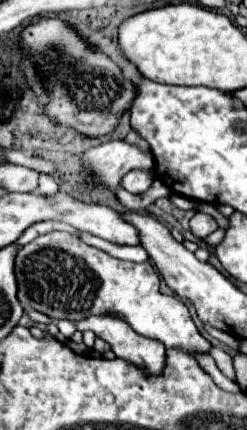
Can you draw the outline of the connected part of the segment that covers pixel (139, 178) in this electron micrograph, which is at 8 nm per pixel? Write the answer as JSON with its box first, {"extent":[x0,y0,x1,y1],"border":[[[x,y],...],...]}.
{"extent":[121,170,153,194],"border":[[[131,170],[129,174],[125,174],[125,178],[121,180],[121,186],[133,194],[143,194],[149,190],[149,186],[153,184],[153,178],[143,172],[143,170]]]}

